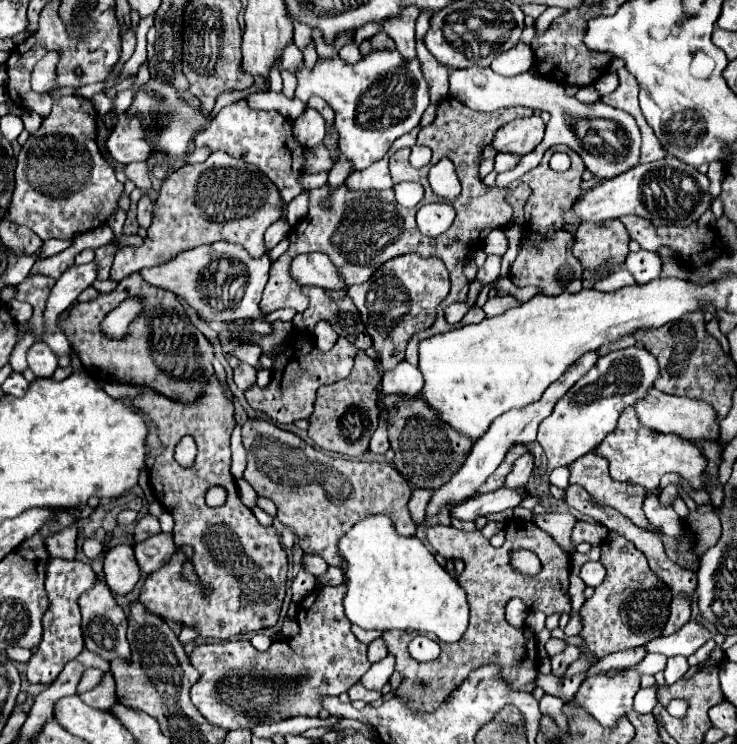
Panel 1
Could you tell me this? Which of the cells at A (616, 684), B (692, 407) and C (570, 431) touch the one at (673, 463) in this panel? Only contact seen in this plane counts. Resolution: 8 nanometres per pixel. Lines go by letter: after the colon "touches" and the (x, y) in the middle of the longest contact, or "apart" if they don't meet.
A: apart
B: touches (655, 429)
C: touches (613, 430)

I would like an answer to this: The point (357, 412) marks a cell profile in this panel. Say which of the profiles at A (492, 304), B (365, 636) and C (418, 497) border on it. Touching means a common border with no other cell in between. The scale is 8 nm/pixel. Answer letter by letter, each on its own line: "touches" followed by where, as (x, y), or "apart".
A: apart
B: apart
C: apart

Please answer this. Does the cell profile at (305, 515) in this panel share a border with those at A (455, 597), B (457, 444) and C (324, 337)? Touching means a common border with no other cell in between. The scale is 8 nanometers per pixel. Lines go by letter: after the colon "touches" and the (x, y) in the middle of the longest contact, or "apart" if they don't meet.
A: touches (364, 519)
B: touches (401, 475)
C: apart

